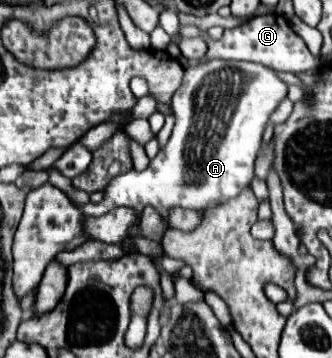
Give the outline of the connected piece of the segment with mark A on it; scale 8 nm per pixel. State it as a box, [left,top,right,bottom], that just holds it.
[79,60,287,220]

